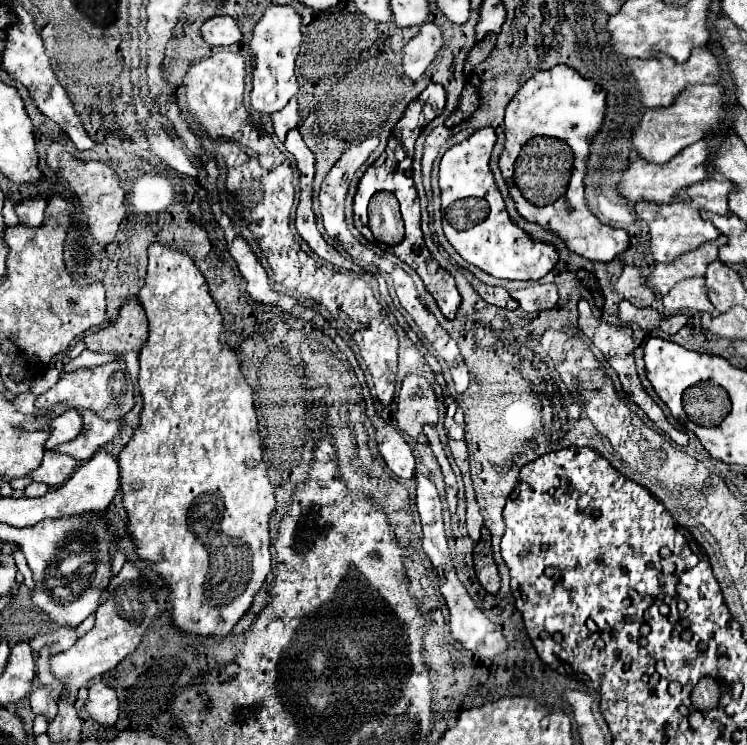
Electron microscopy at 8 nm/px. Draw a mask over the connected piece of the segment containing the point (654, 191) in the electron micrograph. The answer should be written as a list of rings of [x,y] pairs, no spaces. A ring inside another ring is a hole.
[[[698,140],[690,146],[686,146],[684,150],[680,150],[672,160],[664,162],[664,164],[654,164],[654,162],[648,162],[644,158],[638,158],[634,160],[624,176],[622,176],[622,182],[618,186],[620,194],[628,200],[628,202],[636,202],[638,198],[642,200],[648,200],[648,202],[668,202],[672,200],[680,190],[684,188],[690,188],[692,184],[698,184],[698,182],[704,182],[708,180],[708,168],[706,168],[706,158],[712,154],[712,148],[708,146],[706,140]]]

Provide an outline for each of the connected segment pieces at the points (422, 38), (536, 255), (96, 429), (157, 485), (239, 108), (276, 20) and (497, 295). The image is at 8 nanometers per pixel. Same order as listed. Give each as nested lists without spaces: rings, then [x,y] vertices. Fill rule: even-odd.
[[[434,22],[422,24],[418,36],[414,36],[402,50],[402,70],[412,80],[418,80],[426,68],[434,62],[442,48],[442,30]]]
[[[482,128],[476,130],[468,140],[454,144],[442,156],[440,190],[444,234],[466,262],[478,266],[494,278],[540,280],[556,266],[558,250],[554,244],[532,238],[526,230],[512,222],[488,166],[494,144],[496,132],[492,128]]]
[[[89,410],[83,411],[82,417],[84,432],[76,440],[72,440],[68,444],[60,444],[60,448],[56,448],[78,460],[88,460],[106,442],[110,442],[116,434],[120,434],[124,430],[124,420],[104,420]]]
[[[154,242],[148,248],[148,276],[138,292],[138,298],[142,302],[142,308],[148,316],[148,340],[144,348],[140,350],[140,374],[138,374],[138,386],[140,394],[144,398],[144,408],[140,414],[140,428],[134,432],[128,446],[122,450],[124,460],[120,460],[122,468],[122,492],[124,492],[124,506],[128,512],[128,532],[134,538],[138,546],[138,556],[146,560],[170,586],[170,598],[172,598],[172,620],[174,626],[198,636],[216,636],[216,634],[228,634],[234,624],[244,616],[244,612],[250,608],[254,594],[260,590],[262,582],[266,580],[266,574],[270,572],[270,536],[268,536],[268,520],[274,510],[274,486],[268,480],[262,444],[260,444],[260,428],[258,428],[258,416],[254,406],[254,392],[250,384],[246,382],[240,358],[226,342],[226,330],[222,326],[222,314],[216,308],[210,292],[208,282],[194,264],[194,260],[172,248],[170,244]]]
[[[216,52],[214,56],[194,64],[186,74],[184,84],[188,86],[186,94],[188,110],[206,128],[206,132],[212,134],[214,140],[224,138],[236,140],[236,144],[248,144],[250,134],[254,132],[254,126],[244,108],[244,96],[228,98],[228,92],[244,92],[244,78],[246,78],[246,58],[238,52]],[[220,94],[224,98],[218,98]]]
[[[272,6],[268,8],[254,28],[250,40],[250,54],[254,52],[254,88],[250,94],[250,104],[262,114],[274,114],[280,104],[286,104],[294,94],[298,94],[296,80],[296,56],[302,44],[302,16],[296,16],[292,6]]]
[[[488,286],[488,288],[486,288],[484,300],[486,300],[488,304],[500,306],[500,308],[508,308],[508,310],[518,308],[516,300],[508,294],[508,290],[506,290],[506,288],[500,288],[500,286]]]

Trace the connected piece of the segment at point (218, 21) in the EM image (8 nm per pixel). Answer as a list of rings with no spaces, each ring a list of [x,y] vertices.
[[[212,16],[202,24],[200,32],[210,46],[220,46],[220,48],[242,40],[242,30],[232,16]]]

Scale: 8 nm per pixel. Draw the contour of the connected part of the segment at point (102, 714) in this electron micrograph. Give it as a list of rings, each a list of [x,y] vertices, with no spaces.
[[[102,682],[92,684],[90,692],[88,692],[86,710],[100,724],[112,726],[118,720],[118,696],[116,696],[116,692]]]

